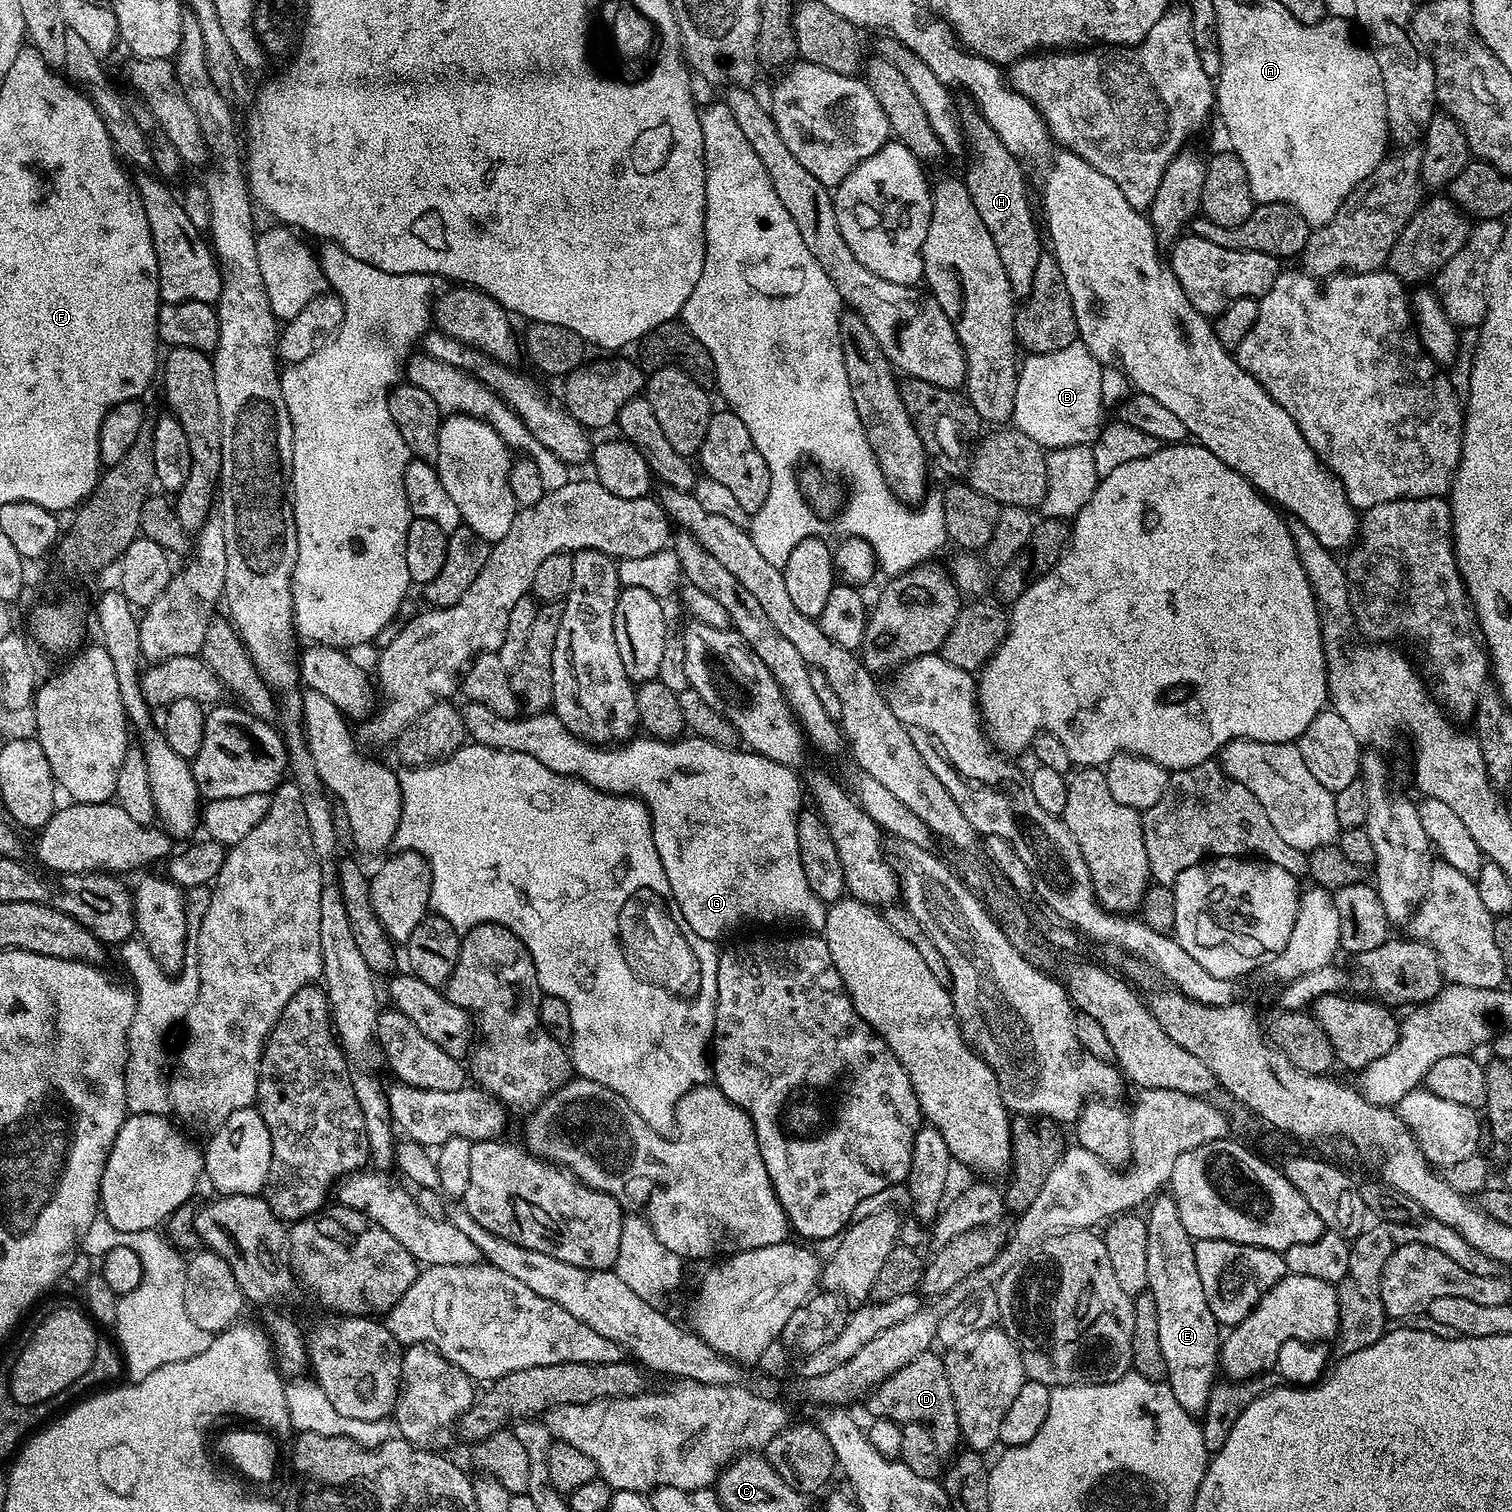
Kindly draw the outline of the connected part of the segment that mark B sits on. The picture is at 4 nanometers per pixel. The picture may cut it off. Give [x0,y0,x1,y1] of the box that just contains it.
[1011,342,1106,450]

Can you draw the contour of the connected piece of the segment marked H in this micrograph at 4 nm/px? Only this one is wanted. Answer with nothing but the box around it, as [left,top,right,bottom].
[962,130,1042,298]

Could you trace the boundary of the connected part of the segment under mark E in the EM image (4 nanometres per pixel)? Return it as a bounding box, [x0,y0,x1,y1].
[1146,1194,1222,1414]

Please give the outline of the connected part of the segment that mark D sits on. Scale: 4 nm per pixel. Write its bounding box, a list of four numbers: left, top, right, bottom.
[871,1350,962,1458]

